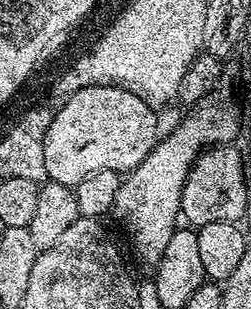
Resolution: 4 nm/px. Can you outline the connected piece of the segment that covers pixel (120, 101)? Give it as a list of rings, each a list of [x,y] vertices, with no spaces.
[[[87,86],[71,94],[71,98],[67,98],[51,118],[47,138],[43,138],[43,166],[47,166],[49,180],[76,186],[87,178],[87,174],[95,174],[95,170],[115,170],[122,174],[132,172],[157,144],[156,118],[157,112],[143,102],[143,98],[115,86]]]

